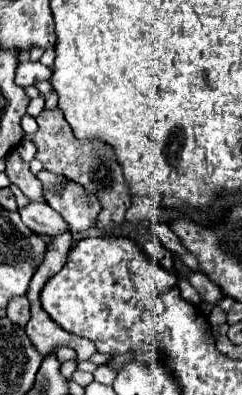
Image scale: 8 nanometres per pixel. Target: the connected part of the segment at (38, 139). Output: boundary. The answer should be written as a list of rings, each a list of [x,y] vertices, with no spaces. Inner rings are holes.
[[[45,108],[37,116],[37,124],[39,124],[39,132],[33,134],[33,136],[27,136],[37,146],[37,156],[35,158],[43,162],[45,170],[61,174],[61,176],[81,184],[87,192],[95,194],[99,198],[101,206],[103,206],[103,210],[97,218],[97,228],[105,234],[111,234],[115,228],[119,228],[125,222],[125,212],[131,206],[129,188],[125,186],[121,166],[117,164],[113,152],[109,148],[101,148],[97,142],[77,140],[59,108],[55,108],[55,110]]]

